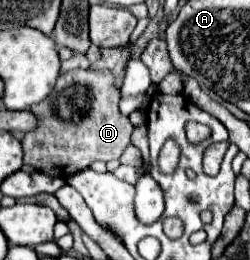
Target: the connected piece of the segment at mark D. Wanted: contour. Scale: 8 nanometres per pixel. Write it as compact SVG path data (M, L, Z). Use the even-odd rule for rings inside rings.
M74 69L62 73L52 93L30 111L38 119L38 127L24 135L24 163L54 177L70 177L88 169L94 161L118 159L130 145L132 123L118 111L120 91L114 85L114 75L108 71Z

